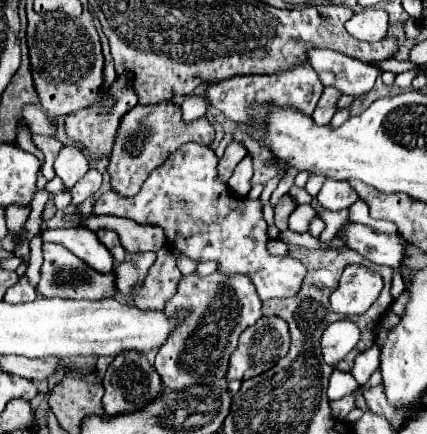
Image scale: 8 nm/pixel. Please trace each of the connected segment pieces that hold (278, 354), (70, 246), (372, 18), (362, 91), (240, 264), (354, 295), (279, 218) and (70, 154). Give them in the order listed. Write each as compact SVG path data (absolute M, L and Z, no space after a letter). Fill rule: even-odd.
M261 318L255 326L247 328L239 336L239 346L235 348L235 354L231 356L229 368L227 368L227 380L249 380L253 376L263 374L271 366L275 366L283 356L287 356L289 350L289 332L287 324L281 318Z
M81 226L43 230L41 240L63 244L69 252L73 252L77 258L81 258L97 272L109 272L115 264L115 258L111 258L111 252L99 242L95 232Z
M363 10L345 22L347 32L363 42L381 42L387 36L387 14L383 10Z
M309 50L309 64L325 88L335 88L355 100L363 100L367 92L371 92L379 74L375 66L367 66L357 58L333 50Z
M183 144L179 150L175 150L159 168L155 168L149 178L145 180L143 188L139 190L137 196L133 198L123 198L121 194L115 194L111 188L109 192L101 194L97 202L93 204L93 214L97 216L123 216L131 218L139 224L149 224L149 226L161 226L167 234L167 246L173 250L179 250L183 256L195 260L195 262L215 262L217 270L227 274L227 276L249 276L259 298L269 300L269 298L291 298L301 290L303 278L307 274L307 268L303 262L289 258L289 256L271 256L267 250L267 222L263 218L263 202L251 200L249 196L241 198L231 192L231 188L225 182L219 182L219 172L217 172L217 156L209 146L201 144ZM243 200L239 208L233 208L231 202Z
M349 264L343 270L337 290L331 294L331 308L341 316L361 316L377 300L382 288L382 277L362 264Z
M285 194L285 196L279 200L279 204L275 206L275 224L279 226L279 230L285 230L285 228L287 228L289 214L295 210L295 206L297 206L297 202L295 202L289 194Z
M65 146L55 160L55 172L67 188L71 188L77 180L81 180L87 174L87 170L89 170L89 164L85 156L81 154L79 148L73 148L73 146Z

